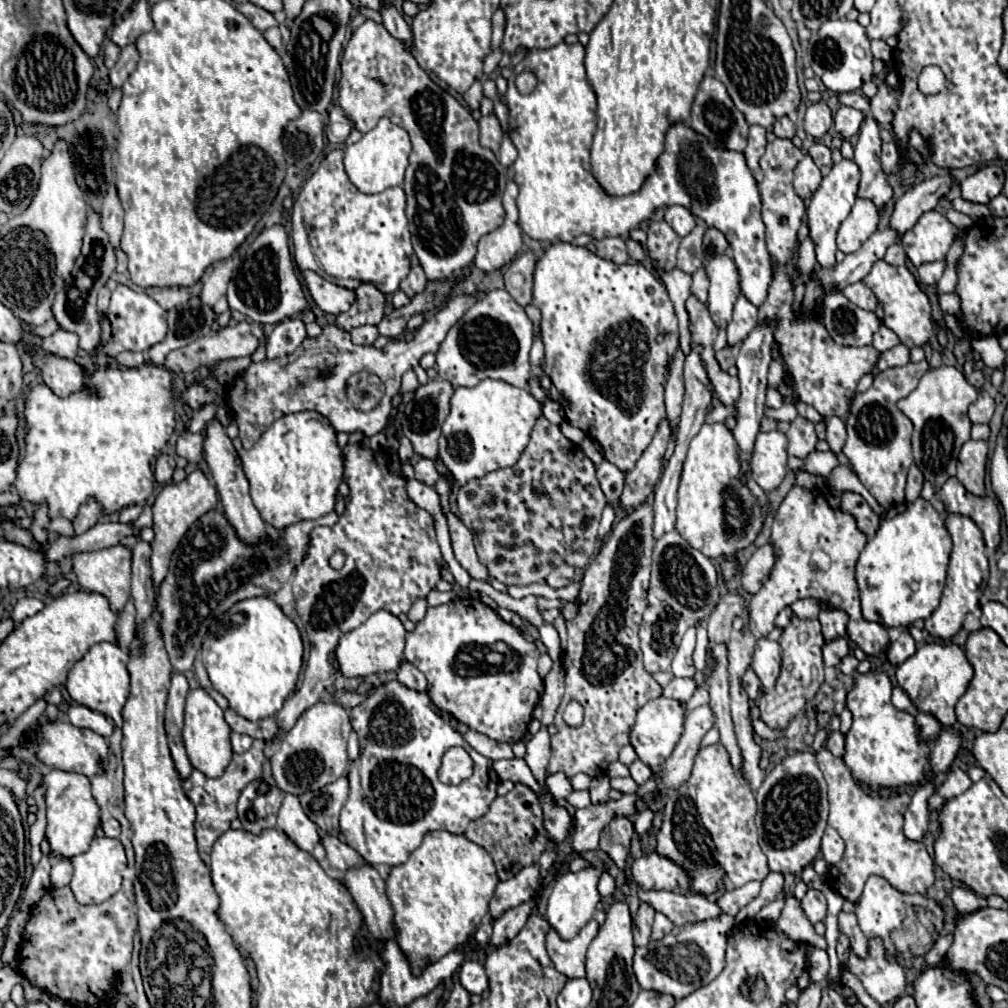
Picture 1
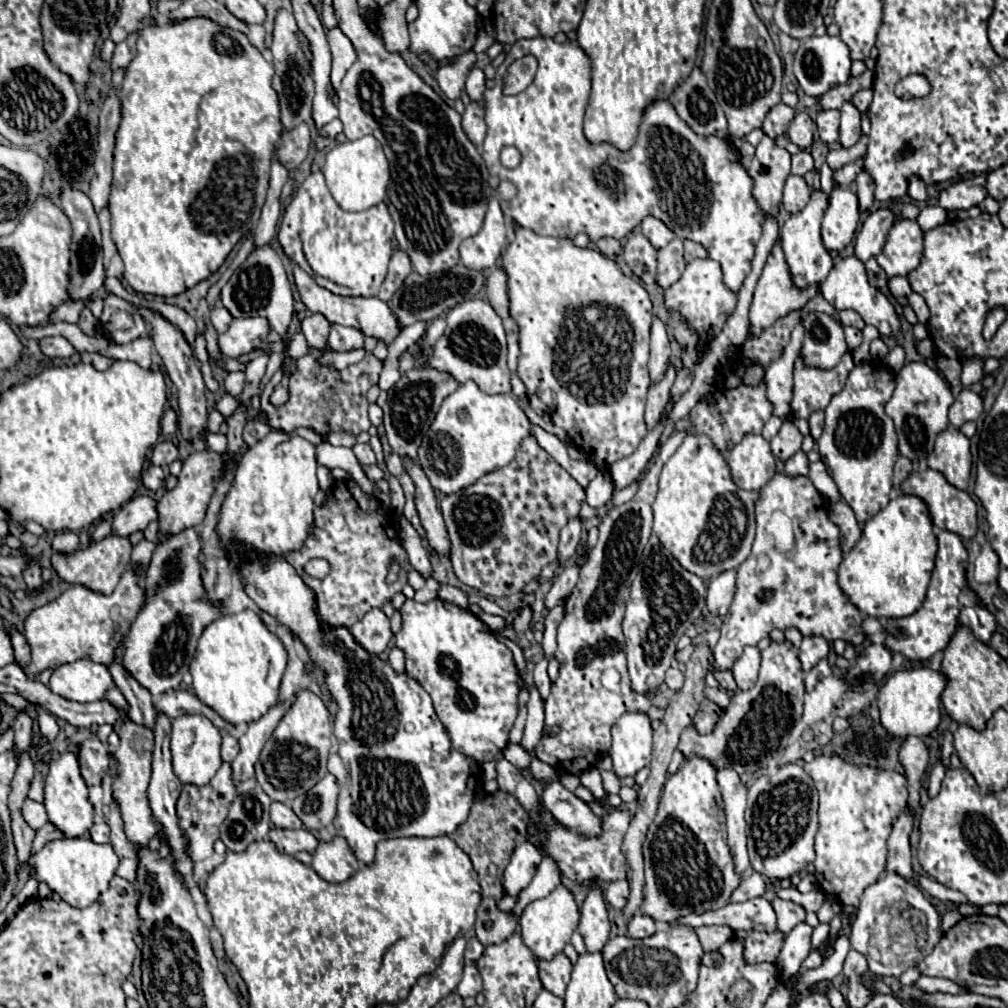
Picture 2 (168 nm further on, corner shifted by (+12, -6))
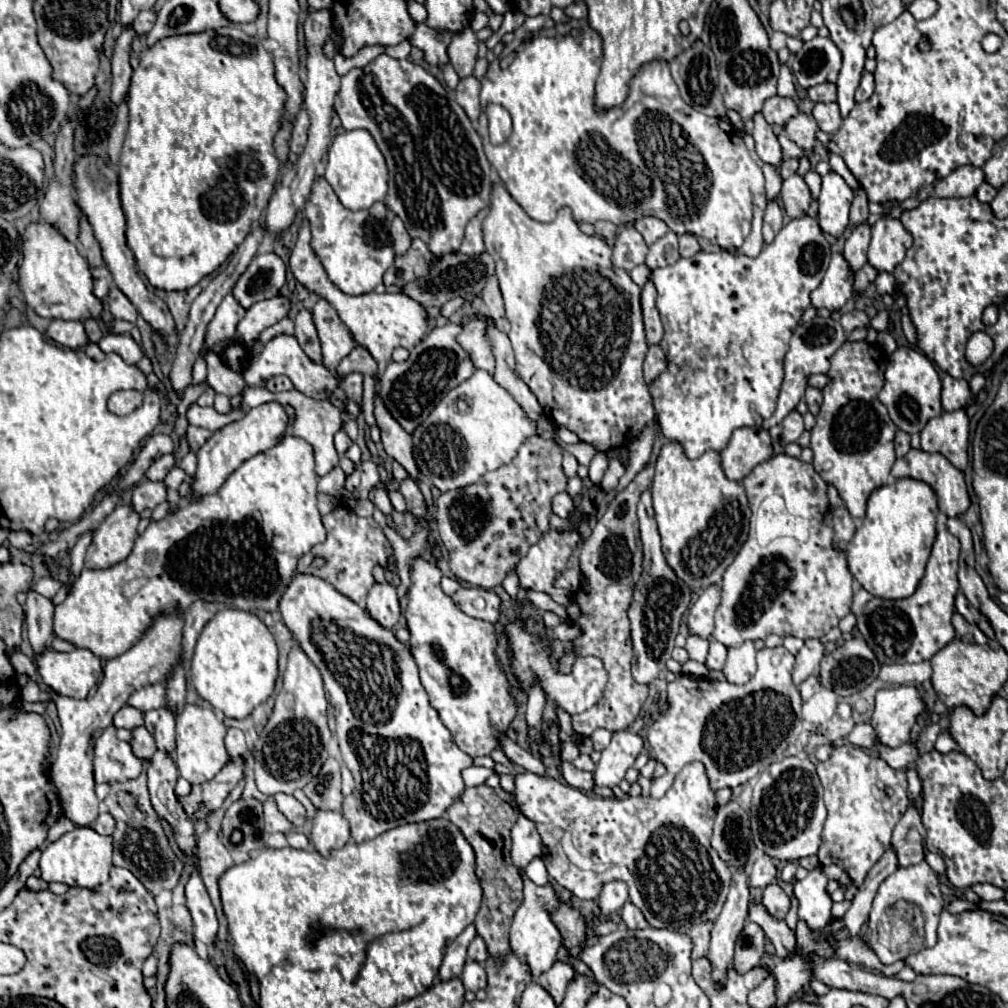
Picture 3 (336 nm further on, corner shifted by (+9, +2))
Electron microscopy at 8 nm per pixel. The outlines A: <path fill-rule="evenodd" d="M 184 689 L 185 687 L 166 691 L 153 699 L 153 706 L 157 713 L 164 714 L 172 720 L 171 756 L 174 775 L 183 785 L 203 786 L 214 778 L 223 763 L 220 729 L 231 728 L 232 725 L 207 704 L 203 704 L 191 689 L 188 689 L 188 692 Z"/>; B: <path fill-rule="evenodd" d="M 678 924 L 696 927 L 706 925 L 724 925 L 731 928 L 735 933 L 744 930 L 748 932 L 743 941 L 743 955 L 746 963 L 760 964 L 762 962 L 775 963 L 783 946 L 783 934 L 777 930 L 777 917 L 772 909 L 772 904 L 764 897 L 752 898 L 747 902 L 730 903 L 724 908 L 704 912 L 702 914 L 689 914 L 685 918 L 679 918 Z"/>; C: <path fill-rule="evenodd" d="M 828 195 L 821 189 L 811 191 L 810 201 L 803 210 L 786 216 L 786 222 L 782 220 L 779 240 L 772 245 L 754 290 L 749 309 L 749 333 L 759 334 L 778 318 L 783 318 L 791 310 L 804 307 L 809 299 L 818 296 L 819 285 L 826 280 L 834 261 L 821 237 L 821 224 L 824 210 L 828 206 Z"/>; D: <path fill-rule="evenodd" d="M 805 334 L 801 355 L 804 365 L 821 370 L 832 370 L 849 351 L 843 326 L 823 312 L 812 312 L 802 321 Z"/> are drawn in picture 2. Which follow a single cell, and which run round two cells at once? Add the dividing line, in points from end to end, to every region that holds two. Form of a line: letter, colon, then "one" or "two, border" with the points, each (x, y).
A: two, border (172, 720), (183, 713), (204, 715), (219, 729)
B: two, border (776, 930), (769, 932), (751, 930), (748, 933)
C: two, border (779, 238), (791, 282), (798, 289), (804, 289), (811, 284), (818, 285)
D: one

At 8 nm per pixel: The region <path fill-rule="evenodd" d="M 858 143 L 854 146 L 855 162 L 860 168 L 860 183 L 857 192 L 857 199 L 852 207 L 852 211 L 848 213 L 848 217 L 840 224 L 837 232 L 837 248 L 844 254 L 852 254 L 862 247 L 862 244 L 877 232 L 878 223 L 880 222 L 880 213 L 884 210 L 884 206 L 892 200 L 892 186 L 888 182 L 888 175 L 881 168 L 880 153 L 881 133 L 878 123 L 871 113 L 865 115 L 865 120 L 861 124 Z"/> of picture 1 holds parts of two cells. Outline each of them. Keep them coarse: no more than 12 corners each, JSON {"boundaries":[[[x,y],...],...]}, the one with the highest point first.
{"boundaries":[[[865,115],[854,159],[861,174],[857,198],[879,213],[892,200],[881,168],[878,123]],[[857,198],[840,224],[837,248],[852,254],[877,232],[880,213]]]}

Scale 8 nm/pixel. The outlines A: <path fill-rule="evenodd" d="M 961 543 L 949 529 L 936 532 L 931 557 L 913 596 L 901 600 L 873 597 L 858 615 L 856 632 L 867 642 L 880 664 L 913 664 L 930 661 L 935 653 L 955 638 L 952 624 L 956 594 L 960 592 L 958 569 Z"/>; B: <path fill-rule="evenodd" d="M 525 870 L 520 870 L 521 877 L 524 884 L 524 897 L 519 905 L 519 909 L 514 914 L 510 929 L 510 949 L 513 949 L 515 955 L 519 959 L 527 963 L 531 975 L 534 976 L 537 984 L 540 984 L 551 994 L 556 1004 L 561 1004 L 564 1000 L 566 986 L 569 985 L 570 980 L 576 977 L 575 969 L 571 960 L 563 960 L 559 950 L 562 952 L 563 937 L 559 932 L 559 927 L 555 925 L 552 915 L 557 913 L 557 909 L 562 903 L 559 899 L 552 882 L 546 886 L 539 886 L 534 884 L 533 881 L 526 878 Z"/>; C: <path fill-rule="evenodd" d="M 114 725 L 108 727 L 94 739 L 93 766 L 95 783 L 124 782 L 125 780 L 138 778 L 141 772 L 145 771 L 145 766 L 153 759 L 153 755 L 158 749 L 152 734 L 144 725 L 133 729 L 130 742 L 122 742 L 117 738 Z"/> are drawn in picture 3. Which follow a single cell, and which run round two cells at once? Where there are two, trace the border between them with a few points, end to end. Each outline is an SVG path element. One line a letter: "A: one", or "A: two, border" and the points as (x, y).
A: one
B: two, border (560, 957), (547, 969), (535, 980)
C: two, border (129, 742), (131, 751), (145, 765)

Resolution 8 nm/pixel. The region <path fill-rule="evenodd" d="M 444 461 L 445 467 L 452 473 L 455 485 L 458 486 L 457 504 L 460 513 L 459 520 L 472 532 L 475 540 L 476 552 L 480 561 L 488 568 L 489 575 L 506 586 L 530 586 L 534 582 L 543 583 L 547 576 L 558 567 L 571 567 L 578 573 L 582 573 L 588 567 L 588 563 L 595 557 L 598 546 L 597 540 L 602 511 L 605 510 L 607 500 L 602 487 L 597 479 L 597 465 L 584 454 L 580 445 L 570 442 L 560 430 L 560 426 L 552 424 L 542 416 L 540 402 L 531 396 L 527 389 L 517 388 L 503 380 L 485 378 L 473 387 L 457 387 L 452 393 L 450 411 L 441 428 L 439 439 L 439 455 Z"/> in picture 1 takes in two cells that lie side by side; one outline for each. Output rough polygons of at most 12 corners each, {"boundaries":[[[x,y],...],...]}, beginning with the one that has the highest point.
{"boundaries":[[[457,387],[438,455],[455,485],[514,466],[541,415],[527,389]],[[542,415],[514,466],[458,488],[506,586],[582,573],[607,500]]]}

